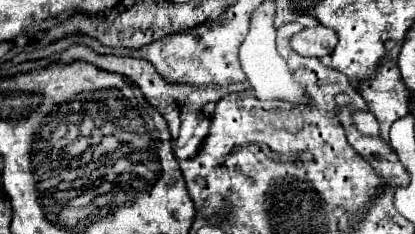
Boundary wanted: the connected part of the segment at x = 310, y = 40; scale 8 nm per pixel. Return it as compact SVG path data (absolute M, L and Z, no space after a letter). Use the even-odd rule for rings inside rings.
M318 24L314 28L304 28L298 34L294 34L290 40L290 46L302 56L322 58L322 56L332 54L336 42L338 42L336 32L332 28Z

